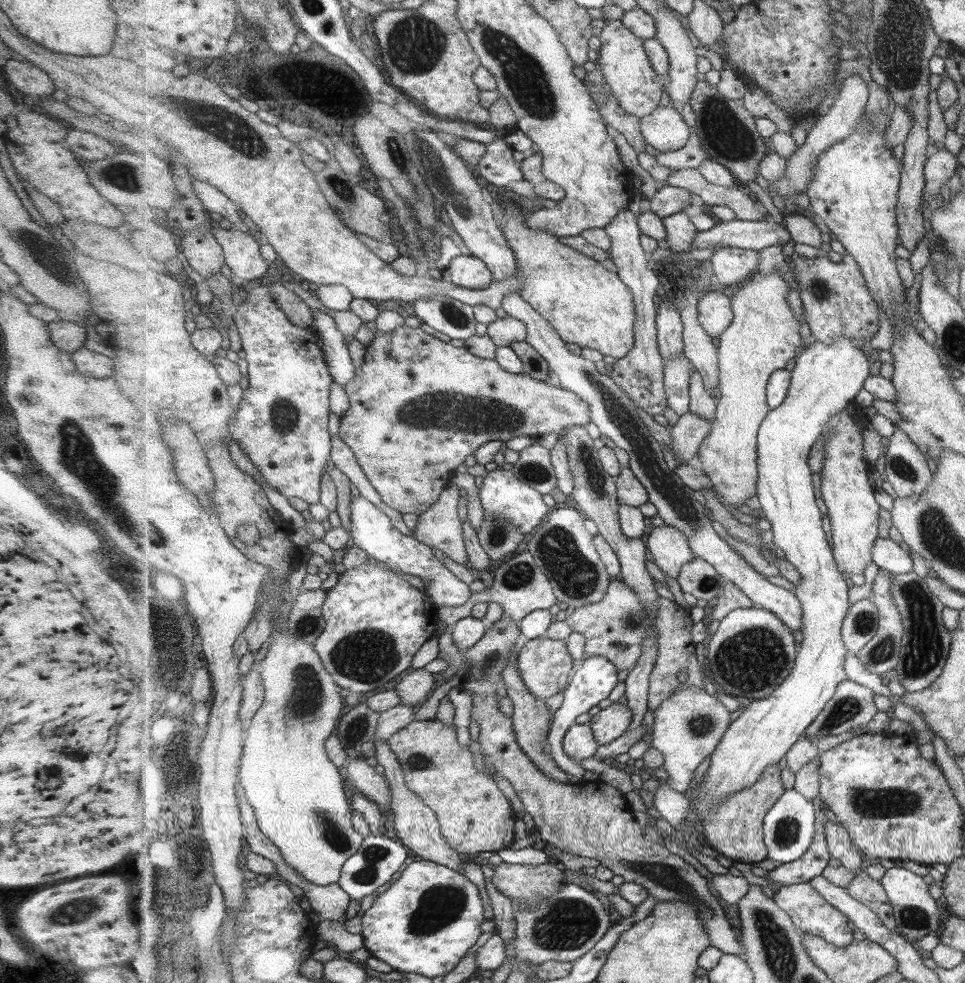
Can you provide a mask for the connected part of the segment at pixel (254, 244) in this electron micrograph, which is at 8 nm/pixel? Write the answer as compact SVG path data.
M217 225L213 226L213 231L224 248L226 264L237 281L255 280L267 272L269 261L263 258L260 242L257 242L253 235Z

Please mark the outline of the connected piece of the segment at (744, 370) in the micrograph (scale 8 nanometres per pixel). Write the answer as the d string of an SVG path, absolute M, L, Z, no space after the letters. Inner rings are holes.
M777 270L770 274L756 274L752 280L733 294L732 307L734 310L734 321L727 330L719 337L720 349L720 384L722 390L719 400L715 424L707 438L701 443L698 457L702 462L703 471L713 483L712 490L721 497L727 505L733 509L747 504L749 498L758 497L757 483L759 483L759 460L760 450L758 436L763 421L772 412L768 403L768 384L772 374L776 370L788 368L789 362L797 356L803 348L801 334L799 334L799 323L795 314L787 302L787 294L793 294L785 278L781 278Z

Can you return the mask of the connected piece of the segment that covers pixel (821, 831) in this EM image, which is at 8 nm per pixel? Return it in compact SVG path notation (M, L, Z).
M824 826L818 827L816 840L812 844L812 848L808 850L799 860L781 864L769 871L764 878L769 880L769 885L781 884L795 885L805 882L811 882L820 874L825 872L825 868L830 865L830 850L828 849L828 842L826 839Z

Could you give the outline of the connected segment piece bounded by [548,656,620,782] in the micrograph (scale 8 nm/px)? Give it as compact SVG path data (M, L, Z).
M592 656L579 664L573 673L568 688L564 691L564 701L555 712L552 721L551 732L549 733L548 746L549 754L557 761L557 764L566 770L570 775L577 777L583 782L583 776L587 770L581 766L579 760L571 758L564 749L564 738L569 729L577 722L577 716L591 712L595 706L599 706L603 700L611 696L615 686L619 684L619 669L606 656Z

